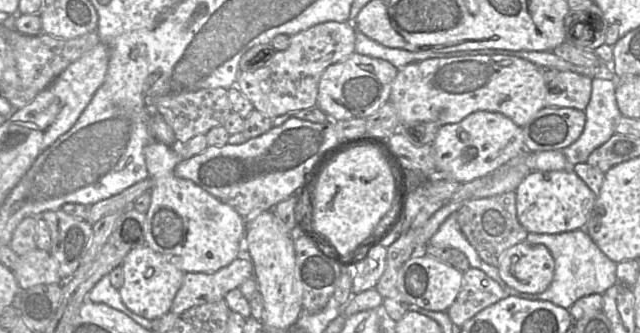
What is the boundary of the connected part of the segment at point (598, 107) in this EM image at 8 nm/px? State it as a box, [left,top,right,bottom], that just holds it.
[561,79,622,167]

